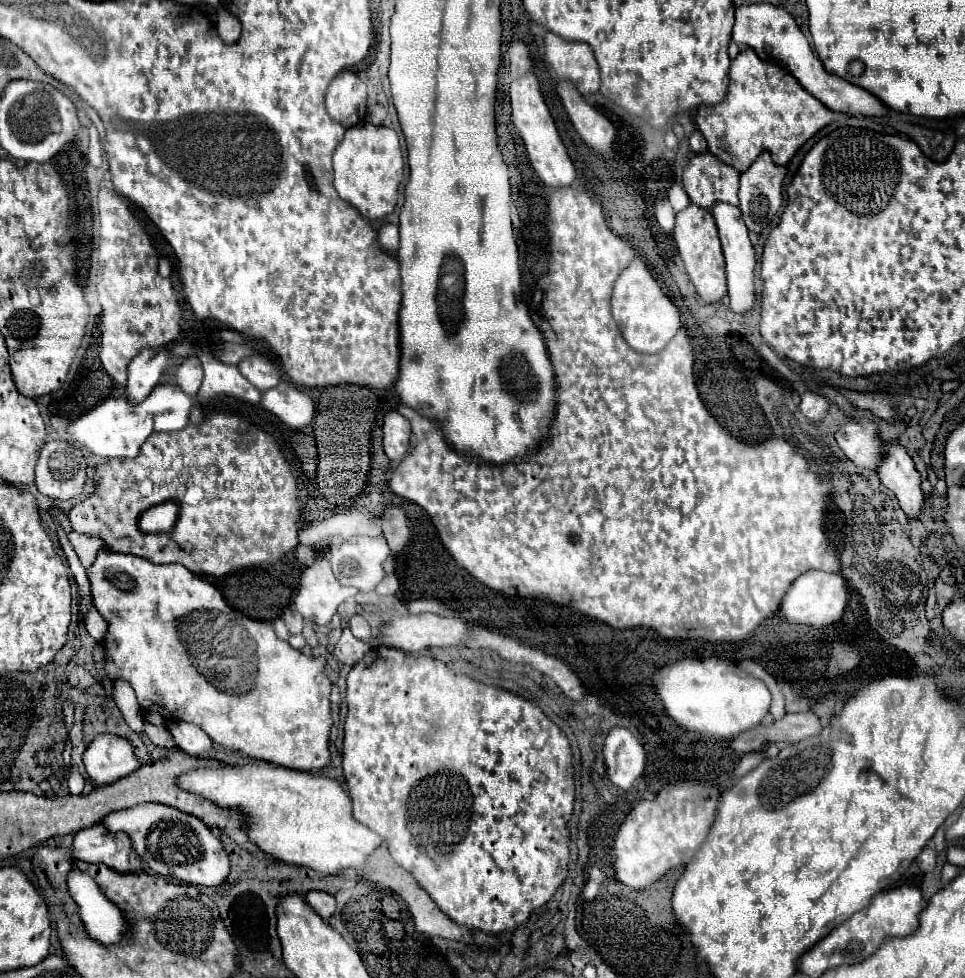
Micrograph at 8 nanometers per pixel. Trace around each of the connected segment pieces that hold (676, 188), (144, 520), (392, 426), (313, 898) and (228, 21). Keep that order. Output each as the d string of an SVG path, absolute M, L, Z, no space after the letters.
M673 184L673 186L669 188L669 192L667 192L667 198L669 198L669 202L671 202L671 206L673 206L675 212L681 212L681 210L687 208L687 204L689 204L689 196L687 196L685 190L681 188L681 184Z
M166 501L145 510L139 518L139 528L143 532L169 532L178 516L178 506Z
M389 412L383 418L383 450L389 460L401 460L409 448L411 428L399 412Z
M307 892L305 900L323 920L329 920L335 914L335 898L327 892Z
M221 6L217 10L217 24L215 26L217 26L217 32L219 32L219 36L221 36L221 40L225 44L233 44L233 42L239 40L241 22L239 22L239 18L235 14L227 12L225 6Z

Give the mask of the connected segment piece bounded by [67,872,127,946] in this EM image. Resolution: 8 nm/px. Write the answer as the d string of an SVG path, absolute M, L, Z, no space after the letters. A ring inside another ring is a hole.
M71 872L67 886L79 906L79 916L87 934L105 946L119 942L127 930L127 922L121 910L101 894L95 880L87 874Z

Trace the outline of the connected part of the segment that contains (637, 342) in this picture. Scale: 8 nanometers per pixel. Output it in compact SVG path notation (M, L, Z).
M635 258L615 280L611 296L611 314L627 344L637 352L655 354L663 350L681 326L677 306L671 300L663 300L663 296L663 290L639 258Z

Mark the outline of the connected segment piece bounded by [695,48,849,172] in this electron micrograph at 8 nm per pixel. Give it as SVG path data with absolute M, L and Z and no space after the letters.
M753 48L739 52L731 62L729 78L727 98L719 106L701 106L695 122L709 144L709 152L739 172L747 170L763 150L771 152L775 164L787 164L821 128L849 118L829 110L801 88L799 80L795 80L787 68L779 66L779 62L759 58Z

